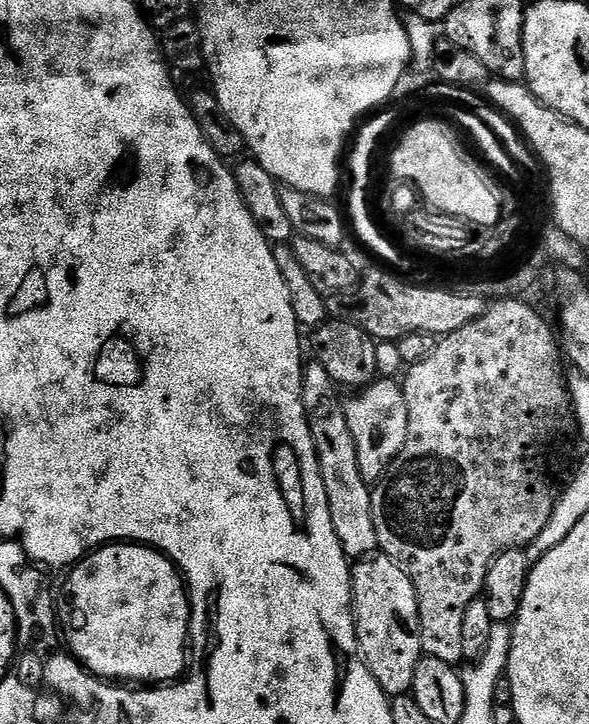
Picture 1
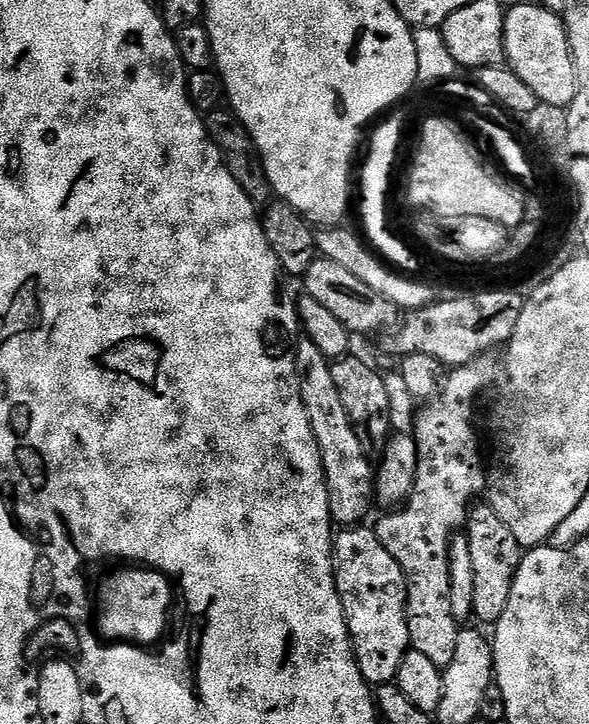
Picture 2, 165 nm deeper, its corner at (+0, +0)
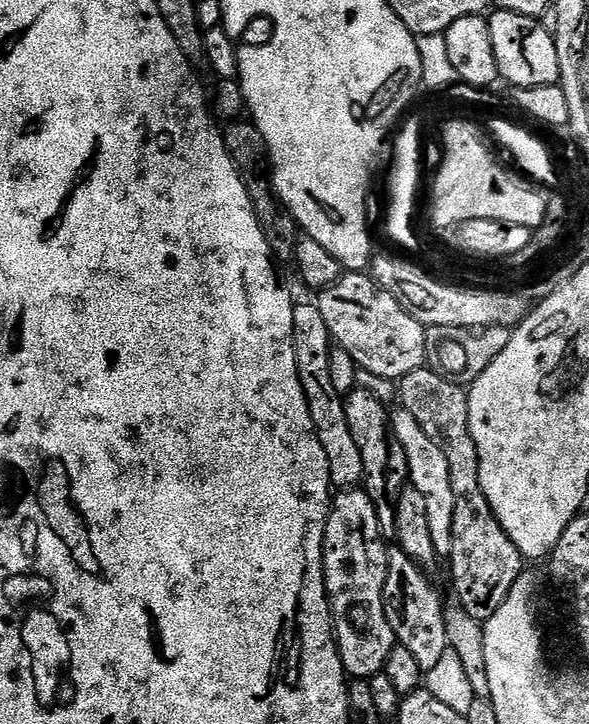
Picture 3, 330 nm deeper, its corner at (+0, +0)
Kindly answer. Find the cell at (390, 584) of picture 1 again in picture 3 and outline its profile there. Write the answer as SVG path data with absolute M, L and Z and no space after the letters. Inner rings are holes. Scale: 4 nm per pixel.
M357 486L347 490L340 490L333 495L328 510L328 521L326 522L326 534L324 535L324 585L328 591L328 604L332 608L332 627L336 633L336 649L344 663L344 671L352 678L371 678L381 675L386 666L386 658L390 658L390 650L397 647L396 635L386 618L384 609L384 583L388 577L388 548L385 537L380 535L380 523L374 502L368 496L363 487Z

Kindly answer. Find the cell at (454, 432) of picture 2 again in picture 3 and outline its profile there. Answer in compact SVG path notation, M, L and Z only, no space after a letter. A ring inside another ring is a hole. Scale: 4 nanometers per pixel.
M399 546L388 548L388 577L384 583L386 618L396 635L397 645L414 654L418 666L427 673L449 648L446 634L446 605L440 592L428 581L429 573L409 558Z

